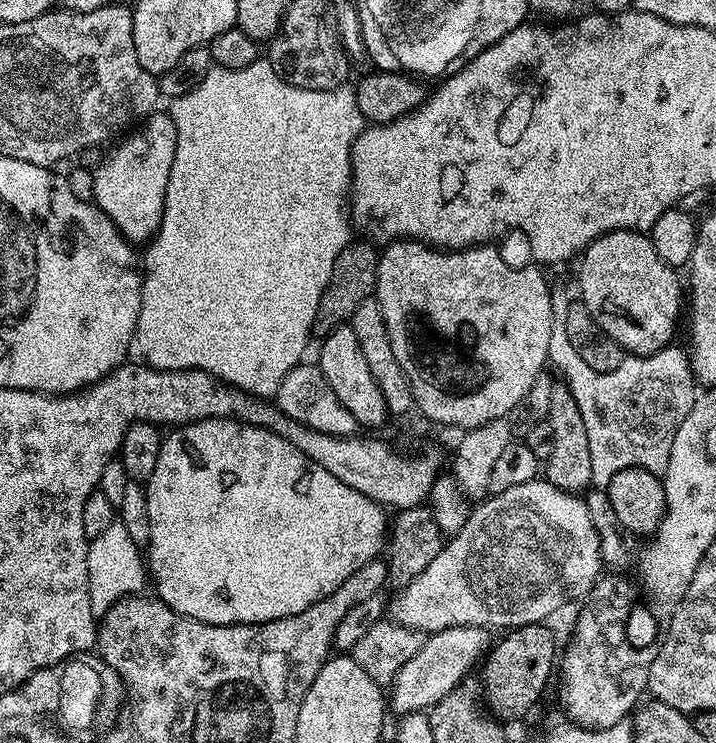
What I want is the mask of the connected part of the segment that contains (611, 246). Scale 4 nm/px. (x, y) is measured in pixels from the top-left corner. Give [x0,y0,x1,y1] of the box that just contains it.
[578,232,680,356]

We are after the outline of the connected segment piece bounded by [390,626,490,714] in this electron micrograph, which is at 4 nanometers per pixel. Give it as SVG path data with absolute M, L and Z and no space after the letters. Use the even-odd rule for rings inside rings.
M454 626L441 632L431 633L425 639L424 645L398 670L396 679L390 685L390 708L396 714L407 714L411 711L424 712L431 710L446 694L450 694L457 684L469 675L472 667L481 661L489 651L489 633L482 628L467 628ZM392 691L392 692L391 692Z

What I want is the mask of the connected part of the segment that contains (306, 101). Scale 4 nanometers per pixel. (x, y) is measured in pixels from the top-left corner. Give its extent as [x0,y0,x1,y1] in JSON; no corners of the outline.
[135,58,366,398]

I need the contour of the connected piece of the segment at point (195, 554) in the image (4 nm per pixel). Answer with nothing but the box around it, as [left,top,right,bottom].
[146,418,390,624]

